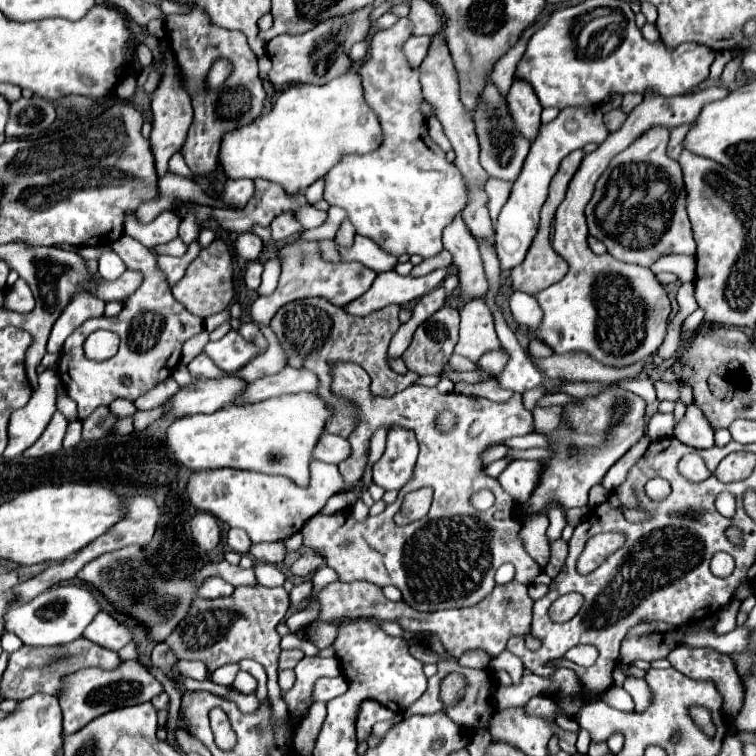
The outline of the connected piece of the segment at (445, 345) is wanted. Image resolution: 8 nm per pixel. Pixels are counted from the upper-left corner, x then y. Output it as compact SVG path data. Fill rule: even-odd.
M444 305L416 329L410 347L402 355L408 369L420 375L438 375L458 343L458 331L458 309Z

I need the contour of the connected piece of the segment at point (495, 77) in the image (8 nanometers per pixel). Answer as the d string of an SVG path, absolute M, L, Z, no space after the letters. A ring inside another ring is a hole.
M550 15L535 22L531 27L529 27L522 34L519 41L495 64L490 77L500 89L500 92L504 97L507 95L511 87L517 63L526 50L527 41L538 29L547 23L549 18Z

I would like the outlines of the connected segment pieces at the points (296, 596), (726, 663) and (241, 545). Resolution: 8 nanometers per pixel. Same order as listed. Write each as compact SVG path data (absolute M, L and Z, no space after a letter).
M304 581L304 583L296 585L296 587L290 591L290 605L292 605L292 607L298 607L300 603L304 603L304 601L308 599L310 591L312 591L312 583L310 583L310 581Z
M680 645L668 655L668 661L680 673L692 679L712 679L724 697L724 713L736 717L742 709L742 677L734 669L734 659L710 647L686 647Z
M230 529L226 543L230 545L230 549L234 549L236 553L248 553L248 549L252 547L252 541L248 539L248 535L242 529Z

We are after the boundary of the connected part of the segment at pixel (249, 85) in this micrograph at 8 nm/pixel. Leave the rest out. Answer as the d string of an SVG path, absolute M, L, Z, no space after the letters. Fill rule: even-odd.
M194 9L188 15L172 15L172 25L168 23L170 21L166 21L166 37L172 41L180 77L194 107L194 121L188 129L188 137L180 153L194 175L208 175L218 167L218 153L224 133L234 131L242 125L250 125L262 113L266 91L258 77L256 55L254 51L250 55L250 45L244 33L216 27L204 9ZM218 59L230 61L232 75L224 81L222 87L210 89L206 85L206 75L212 63Z

